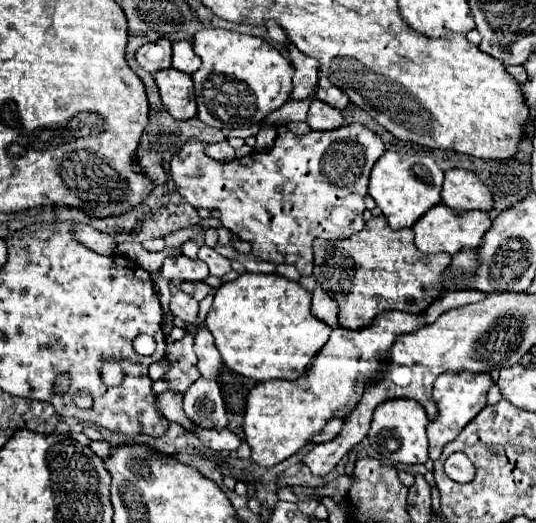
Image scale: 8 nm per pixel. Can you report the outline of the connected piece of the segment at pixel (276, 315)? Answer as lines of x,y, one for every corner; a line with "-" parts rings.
242,274
240,278
222,284
216,290
214,304
208,312
206,326
214,336
216,348
222,354
224,364
256,382
266,382
274,378
282,380
296,380
304,374
310,360
320,352
320,348
328,342
332,328
328,328
324,322
316,320
310,312
312,296
308,290
304,290
298,282
290,282
284,276
278,274

